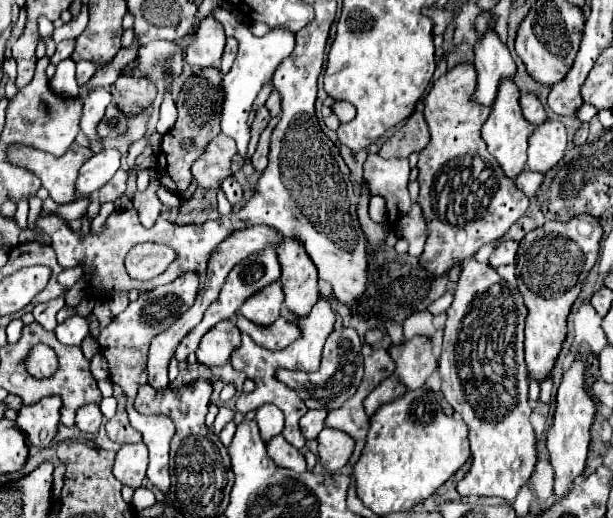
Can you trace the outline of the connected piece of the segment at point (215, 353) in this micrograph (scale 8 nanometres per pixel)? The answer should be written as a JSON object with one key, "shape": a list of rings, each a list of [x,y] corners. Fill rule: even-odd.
{"shape":[[[219,322],[201,340],[197,348],[197,362],[209,368],[223,366],[231,360],[231,354],[241,346],[241,332],[235,322]]]}

